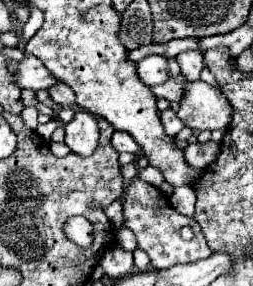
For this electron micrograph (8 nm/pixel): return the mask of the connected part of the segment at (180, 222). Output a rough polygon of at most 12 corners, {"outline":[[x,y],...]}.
{"outline":[[141,179],[123,217],[153,269],[213,253],[197,221]]}

